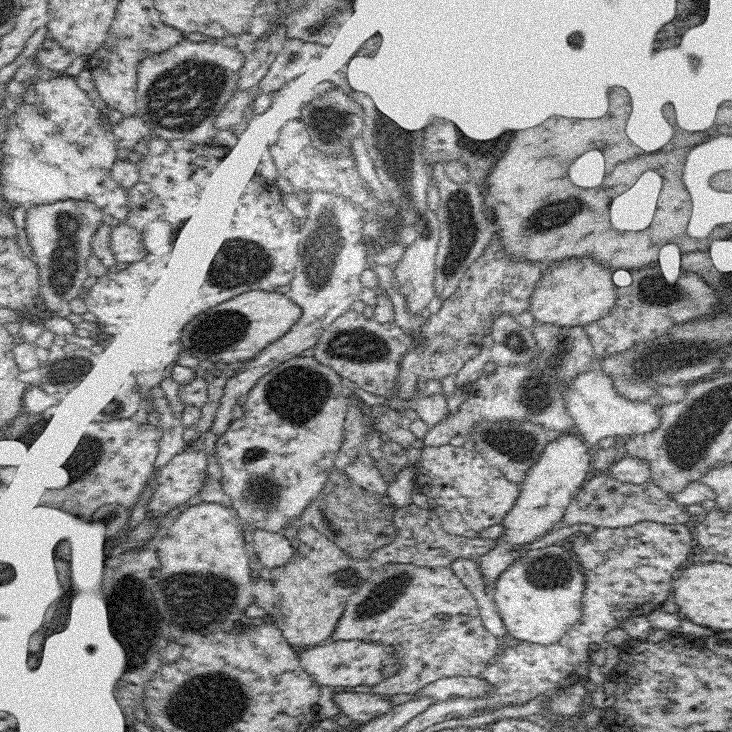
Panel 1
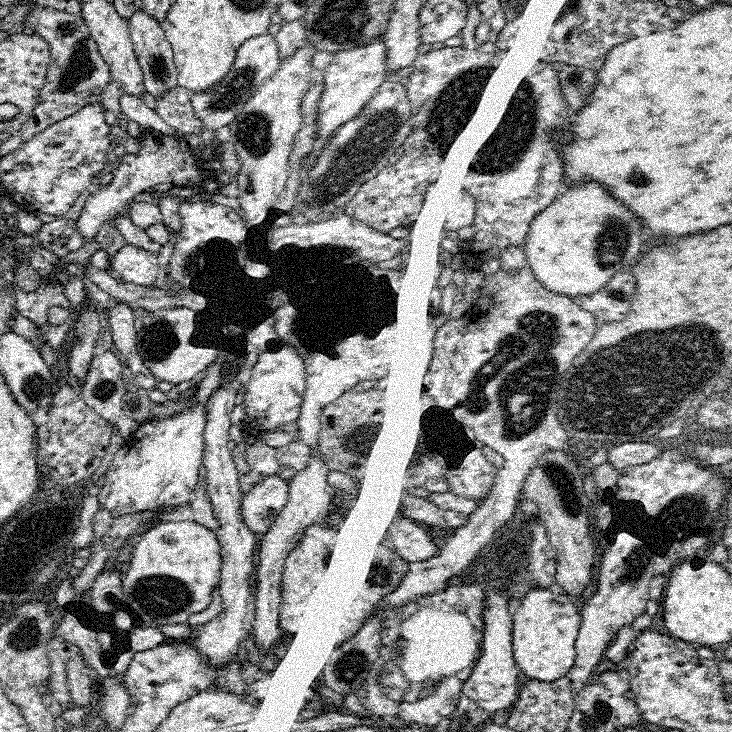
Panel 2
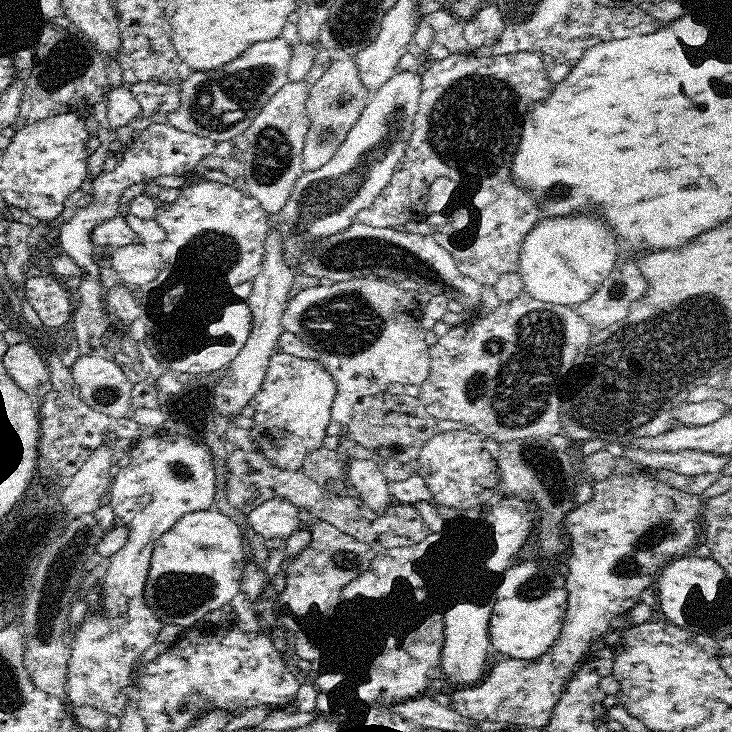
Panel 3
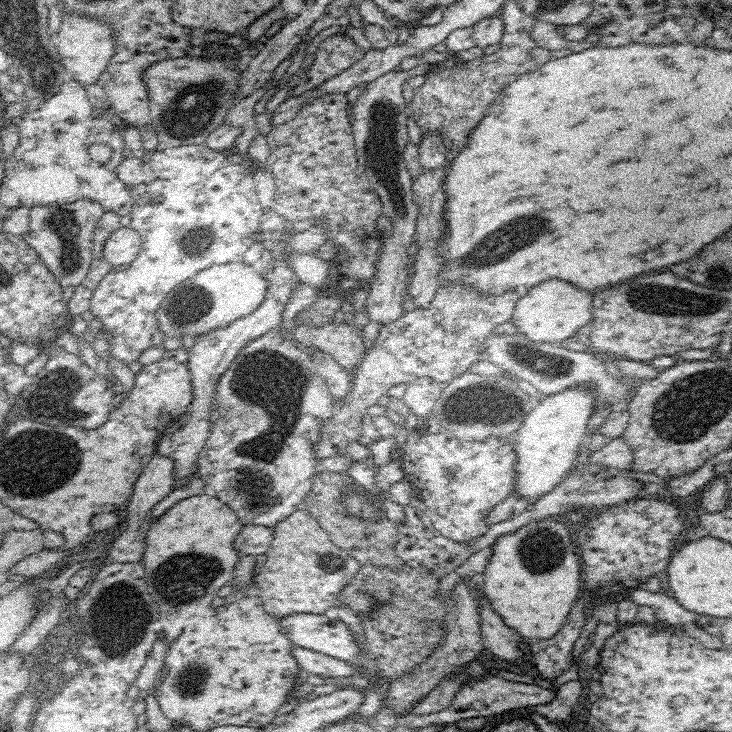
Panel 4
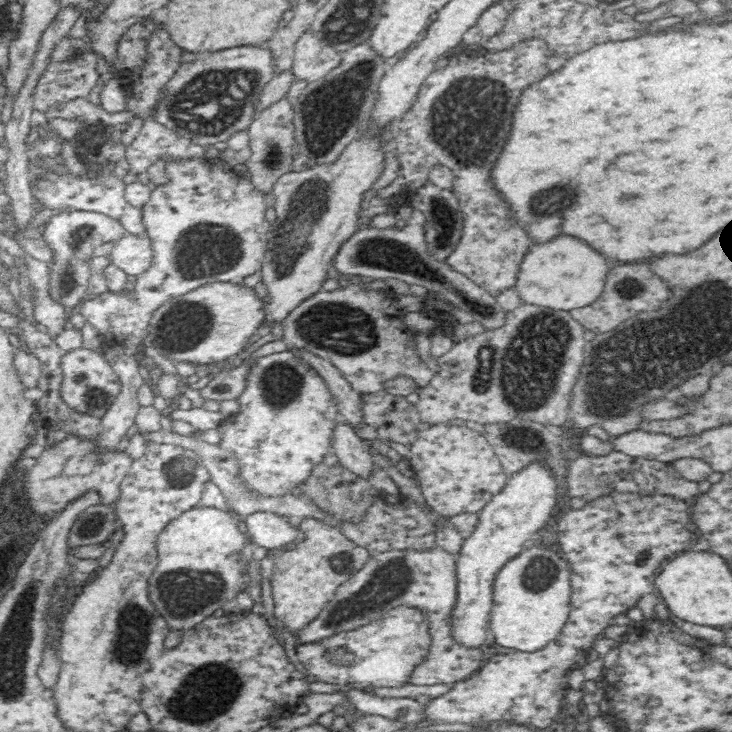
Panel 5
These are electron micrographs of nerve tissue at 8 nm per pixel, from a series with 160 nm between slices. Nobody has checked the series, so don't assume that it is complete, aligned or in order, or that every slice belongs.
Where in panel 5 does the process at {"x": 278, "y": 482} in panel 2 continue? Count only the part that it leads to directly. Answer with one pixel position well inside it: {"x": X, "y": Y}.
{"x": 271, "y": 531}

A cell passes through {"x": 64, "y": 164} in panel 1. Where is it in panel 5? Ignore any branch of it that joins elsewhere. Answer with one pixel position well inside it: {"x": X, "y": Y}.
{"x": 101, "y": 189}

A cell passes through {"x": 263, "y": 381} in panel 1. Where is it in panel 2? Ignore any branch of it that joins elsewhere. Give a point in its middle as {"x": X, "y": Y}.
{"x": 273, "y": 395}

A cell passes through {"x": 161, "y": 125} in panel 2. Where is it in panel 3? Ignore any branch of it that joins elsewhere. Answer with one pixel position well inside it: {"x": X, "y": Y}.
{"x": 122, "y": 107}

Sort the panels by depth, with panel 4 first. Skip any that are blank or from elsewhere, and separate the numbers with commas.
4, 1, 5, 3, 2

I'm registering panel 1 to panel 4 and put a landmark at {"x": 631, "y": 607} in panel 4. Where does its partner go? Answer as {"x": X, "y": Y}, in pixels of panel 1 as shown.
{"x": 641, "y": 616}

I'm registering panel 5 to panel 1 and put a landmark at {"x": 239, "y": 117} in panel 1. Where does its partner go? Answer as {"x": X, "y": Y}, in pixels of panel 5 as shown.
{"x": 248, "y": 122}

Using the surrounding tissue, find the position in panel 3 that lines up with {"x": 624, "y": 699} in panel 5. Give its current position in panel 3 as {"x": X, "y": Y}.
{"x": 624, "y": 699}

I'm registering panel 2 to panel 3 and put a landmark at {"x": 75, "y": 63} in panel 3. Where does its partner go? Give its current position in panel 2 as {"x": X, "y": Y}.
{"x": 87, "y": 62}

